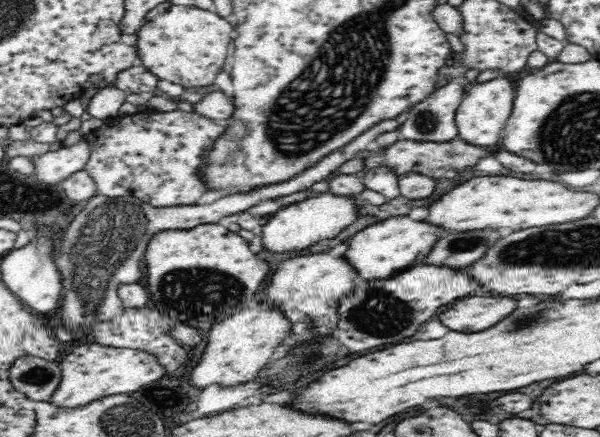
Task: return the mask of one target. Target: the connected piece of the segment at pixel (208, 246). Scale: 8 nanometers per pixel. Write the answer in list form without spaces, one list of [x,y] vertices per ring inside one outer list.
[[[198,225],[196,229],[168,229],[156,233],[146,249],[146,283],[154,307],[160,313],[169,314],[173,322],[196,327],[196,323],[218,323],[228,315],[244,309],[252,301],[254,293],[268,275],[268,264],[256,259],[247,241],[240,235],[228,231],[222,225]]]

